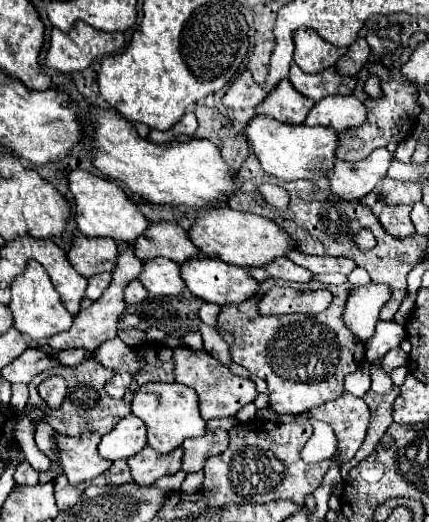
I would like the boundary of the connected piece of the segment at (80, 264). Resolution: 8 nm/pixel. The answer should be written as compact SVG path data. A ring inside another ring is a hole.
M78 235L72 239L70 249L66 253L70 265L84 277L112 271L116 265L118 249L112 239L84 237Z

